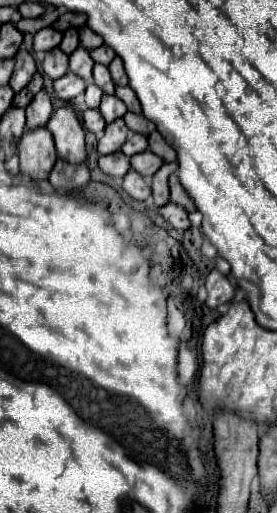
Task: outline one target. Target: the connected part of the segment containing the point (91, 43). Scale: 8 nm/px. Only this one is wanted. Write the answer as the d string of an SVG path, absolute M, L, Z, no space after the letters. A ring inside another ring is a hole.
M87 25L85 27L79 27L79 37L81 37L81 45L87 47L89 51L103 45L103 37L99 37L95 31L91 31Z

